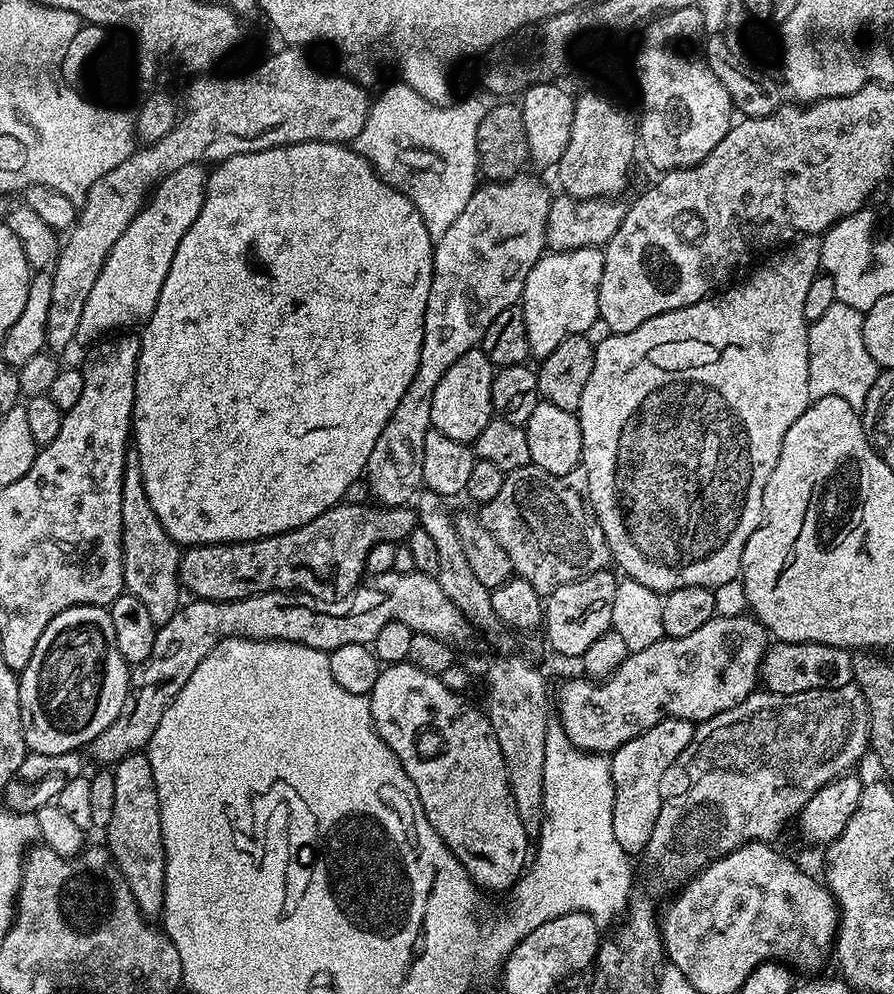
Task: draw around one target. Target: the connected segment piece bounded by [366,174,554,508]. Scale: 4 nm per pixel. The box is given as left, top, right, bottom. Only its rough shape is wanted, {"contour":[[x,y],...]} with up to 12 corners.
{"contour":[[481,183],[435,241],[420,365],[366,469],[421,491],[442,374],[519,301],[554,196]]}

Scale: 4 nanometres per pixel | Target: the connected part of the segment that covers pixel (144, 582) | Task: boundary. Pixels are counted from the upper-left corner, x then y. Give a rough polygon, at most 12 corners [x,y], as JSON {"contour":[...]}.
{"contour":[[124,459],[122,570],[127,595],[159,626],[182,606],[180,553]]}

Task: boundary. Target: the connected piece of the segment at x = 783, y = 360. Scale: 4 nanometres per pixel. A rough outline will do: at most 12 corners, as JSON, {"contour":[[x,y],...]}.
{"contour":[[821,237],[595,345],[615,567],[739,577],[813,401]]}

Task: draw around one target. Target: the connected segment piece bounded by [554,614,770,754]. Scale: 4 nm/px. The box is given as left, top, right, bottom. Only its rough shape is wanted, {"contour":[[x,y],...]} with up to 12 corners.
{"contour":[[751,614],[568,680],[558,722],[611,754],[659,720],[709,720],[758,688]]}

